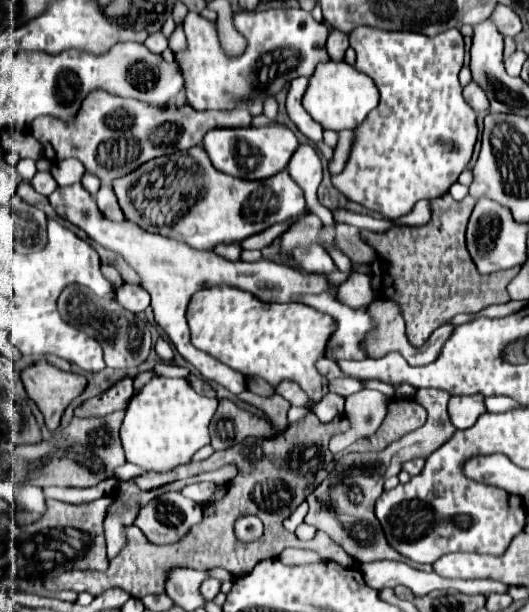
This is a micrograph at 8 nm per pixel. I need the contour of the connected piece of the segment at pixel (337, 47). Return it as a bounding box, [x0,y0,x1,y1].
[325,30,349,62]

